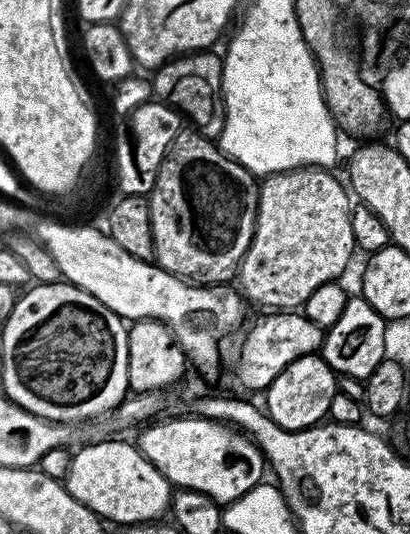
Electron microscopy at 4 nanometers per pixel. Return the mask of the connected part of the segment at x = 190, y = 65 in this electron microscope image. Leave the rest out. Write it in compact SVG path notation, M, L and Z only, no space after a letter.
M208 49L181 55L167 60L154 72L154 98L178 112L198 134L212 141L218 140L227 120L227 102L223 96L223 59L215 53Z

